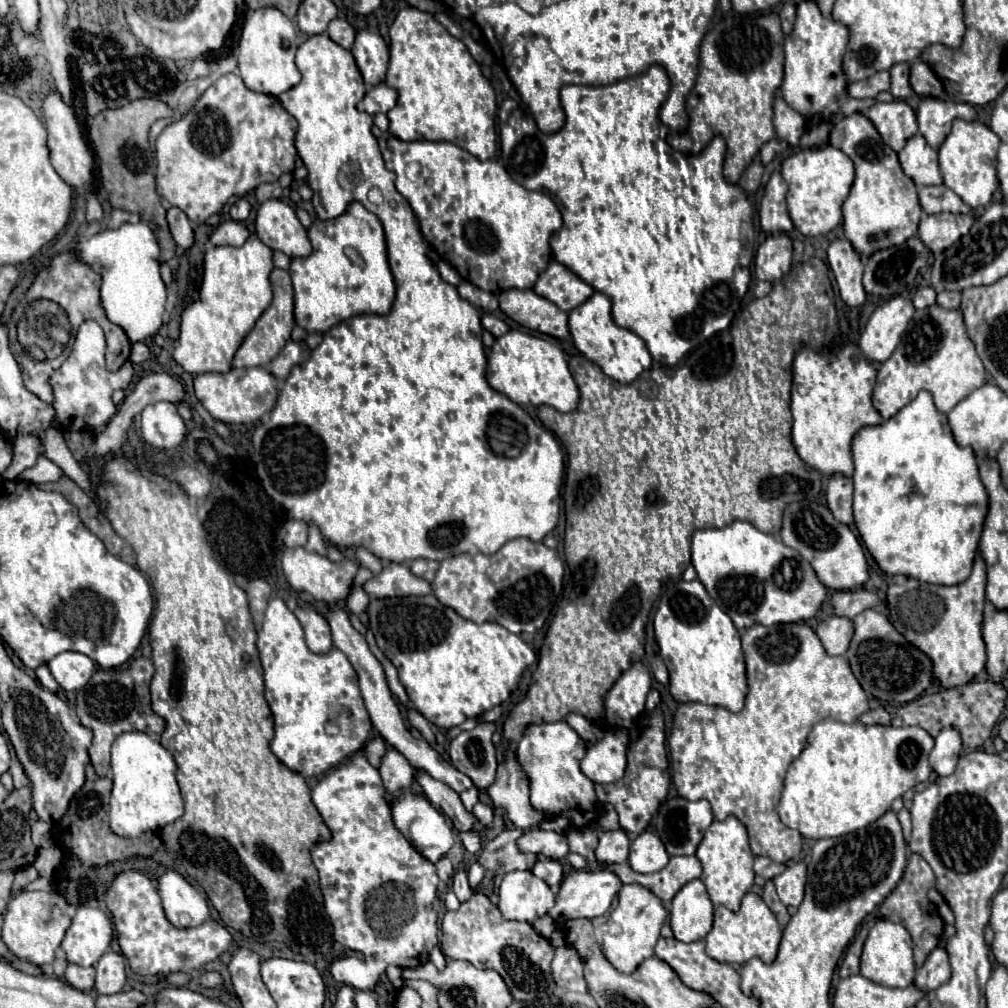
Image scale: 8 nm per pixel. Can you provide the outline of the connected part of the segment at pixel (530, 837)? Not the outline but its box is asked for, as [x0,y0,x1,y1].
[518,828,568,860]

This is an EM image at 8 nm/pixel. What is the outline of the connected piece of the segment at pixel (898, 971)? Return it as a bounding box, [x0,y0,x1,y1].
[860,920,916,988]

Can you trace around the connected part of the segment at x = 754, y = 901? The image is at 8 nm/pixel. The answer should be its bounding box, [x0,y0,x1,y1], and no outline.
[706,892,782,966]

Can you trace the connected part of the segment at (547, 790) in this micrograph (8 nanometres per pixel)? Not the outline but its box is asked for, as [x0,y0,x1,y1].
[516,722,600,828]

